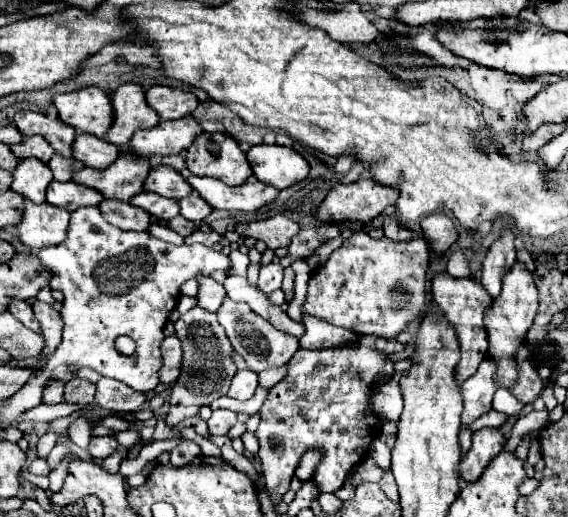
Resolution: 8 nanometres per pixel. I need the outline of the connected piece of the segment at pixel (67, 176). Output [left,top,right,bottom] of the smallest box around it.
[47,154,83,182]

